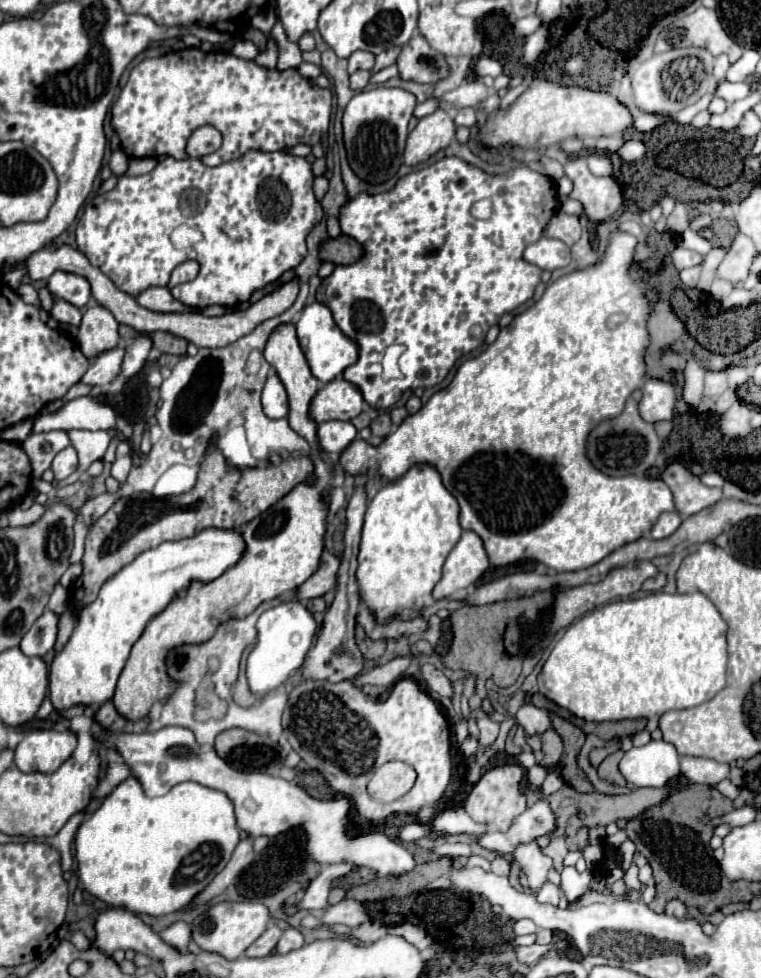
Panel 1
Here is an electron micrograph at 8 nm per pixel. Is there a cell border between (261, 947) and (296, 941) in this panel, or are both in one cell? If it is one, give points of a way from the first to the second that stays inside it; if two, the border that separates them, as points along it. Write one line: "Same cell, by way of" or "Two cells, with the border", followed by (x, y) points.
Two cells, with the border (275, 952), (276, 945), (278, 944), (280, 937), (282, 936), (284, 927)

